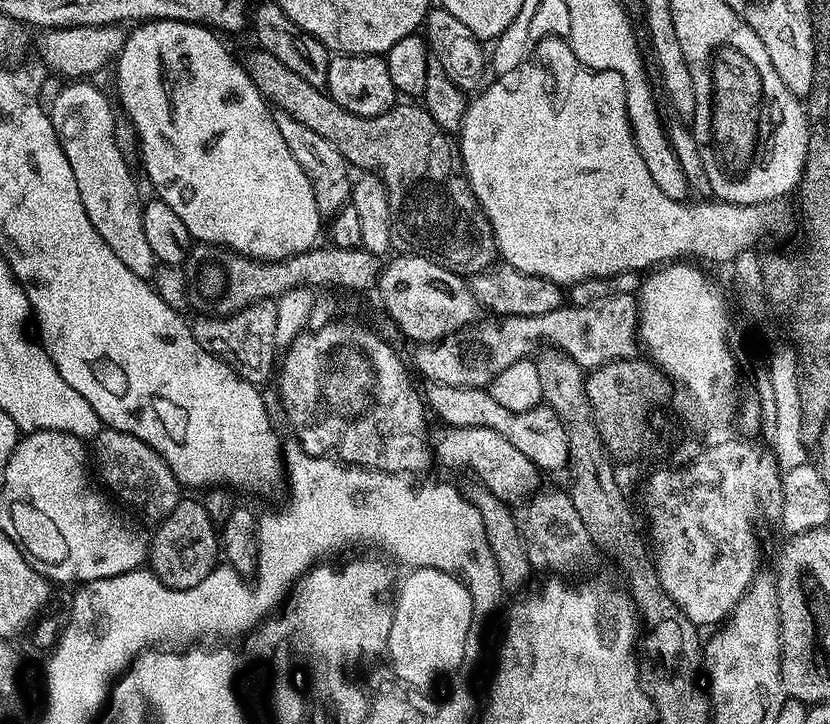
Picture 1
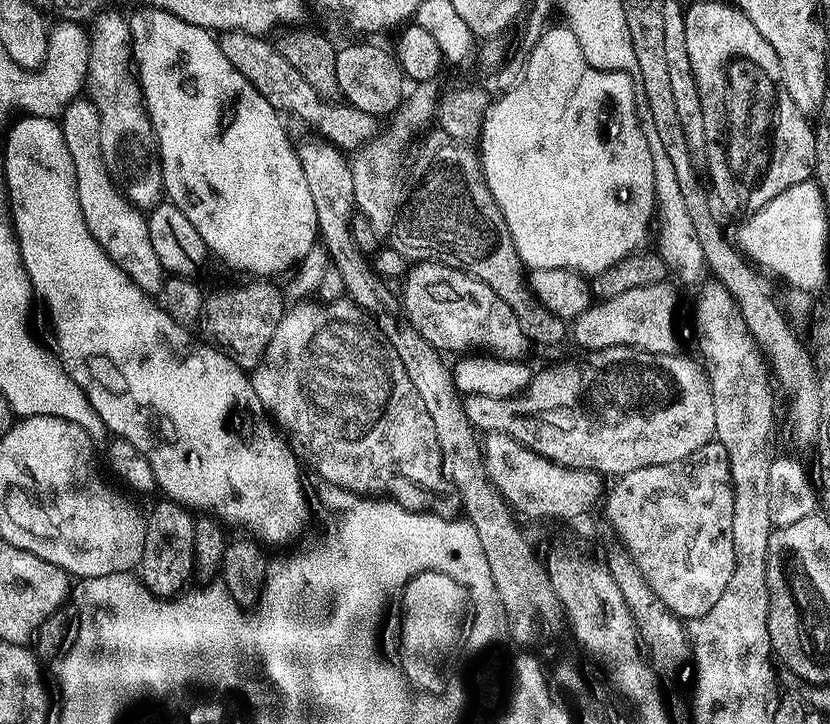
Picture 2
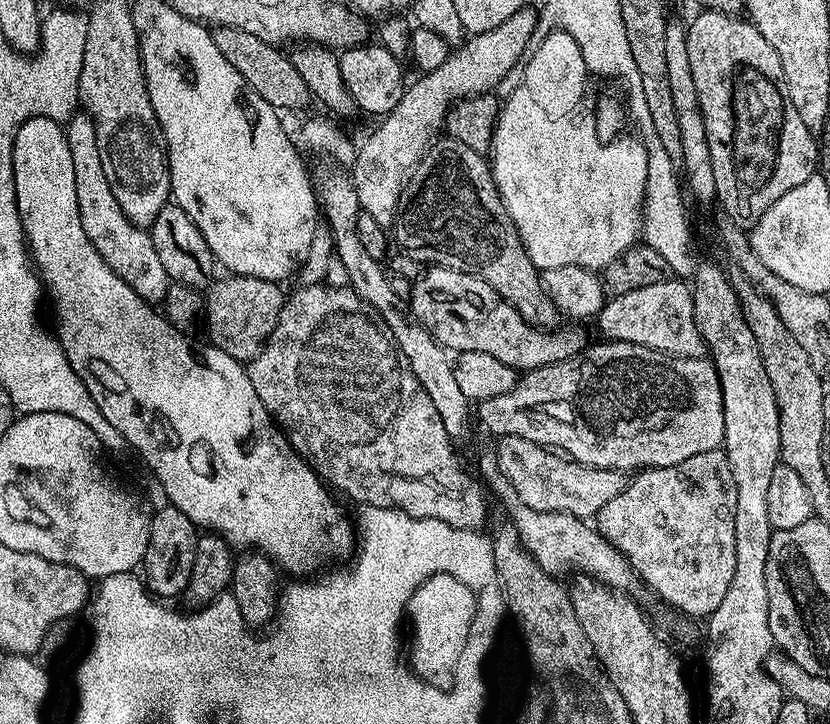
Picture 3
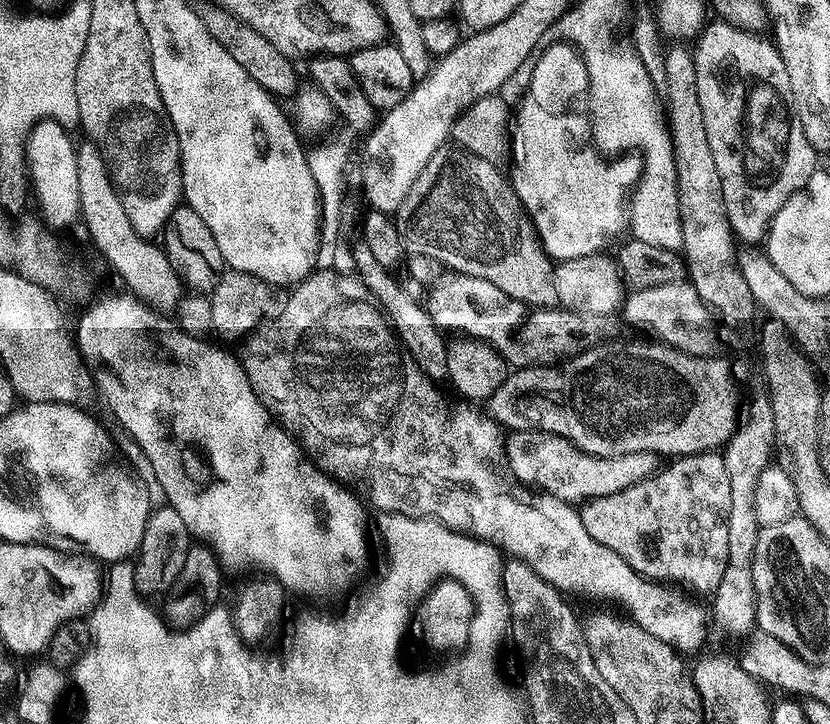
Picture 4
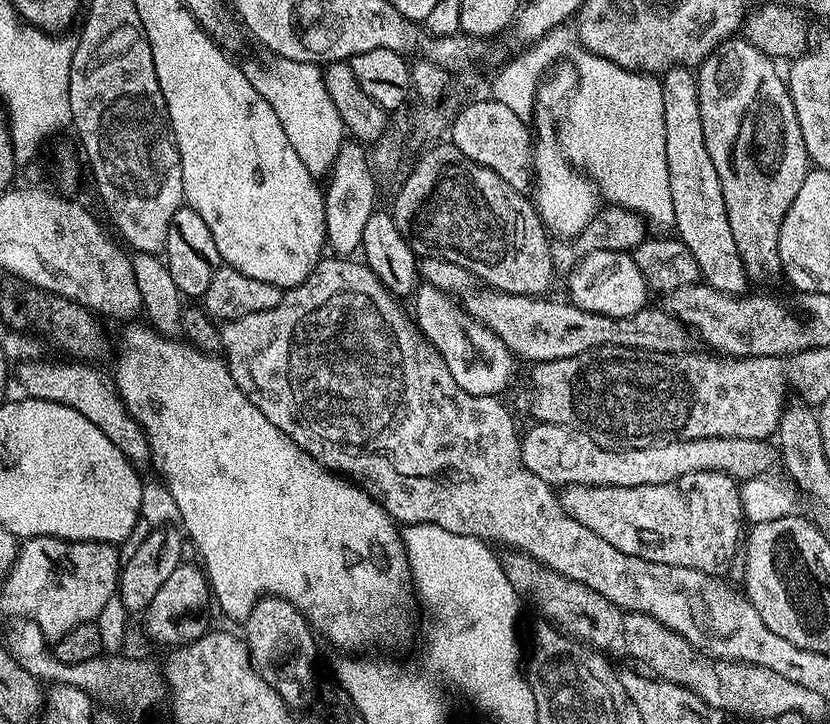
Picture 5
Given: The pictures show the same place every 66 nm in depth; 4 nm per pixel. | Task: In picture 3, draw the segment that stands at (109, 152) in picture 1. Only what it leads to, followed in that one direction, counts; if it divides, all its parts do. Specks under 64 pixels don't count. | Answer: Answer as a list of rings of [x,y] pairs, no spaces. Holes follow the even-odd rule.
[[[73,114],[66,122],[66,131],[70,154],[74,158],[74,182],[78,186],[78,210],[82,218],[82,228],[86,230],[86,238],[90,238],[90,242],[98,250],[100,257],[149,304],[156,306],[159,305],[159,300],[160,303],[167,301],[170,281],[166,274],[166,266],[162,266],[162,258],[158,258],[158,250],[154,250],[151,235],[141,225],[135,224],[118,204],[118,198],[114,198],[114,190],[106,178],[106,170],[102,170],[102,154],[98,154],[96,123],[87,114]]]

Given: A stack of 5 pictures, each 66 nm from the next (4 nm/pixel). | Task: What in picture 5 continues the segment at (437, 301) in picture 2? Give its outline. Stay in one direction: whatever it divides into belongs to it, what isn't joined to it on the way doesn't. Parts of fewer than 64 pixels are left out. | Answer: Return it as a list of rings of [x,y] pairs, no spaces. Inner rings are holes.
[[[483,290],[468,300],[467,315],[474,317],[502,342],[513,357],[545,364],[551,360],[574,358],[595,348],[641,348],[658,354],[687,353],[694,341],[687,324],[672,316],[663,306],[645,306],[626,318],[610,318],[582,310],[570,302],[554,302],[535,296],[511,296],[508,292]]]

